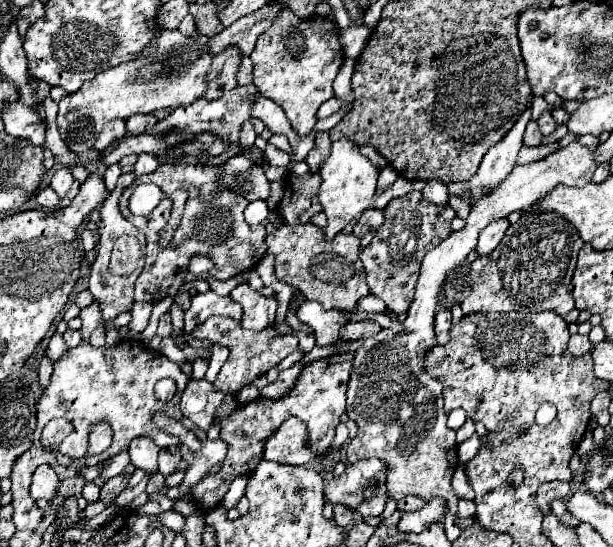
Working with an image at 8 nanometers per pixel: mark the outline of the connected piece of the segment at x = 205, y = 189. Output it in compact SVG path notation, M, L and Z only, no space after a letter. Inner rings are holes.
M161 163L155 173L137 177L133 181L133 185L123 191L123 195L119 199L119 209L121 209L123 217L129 219L147 237L147 257L145 257L145 267L135 283L135 301L155 303L163 297L177 295L179 287L189 283L187 263L189 263L189 257L195 253L203 253L215 261L215 269L211 269L209 275L219 279L219 281L227 281L241 271L253 269L261 261L261 257L265 255L265 249L267 249L267 245L263 245L263 239L267 235L265 227L263 225L249 225L243 219L243 209L247 207L249 201L241 195L235 195L235 199L233 197L225 199L219 193L223 187L215 187L217 177L219 177L217 166ZM139 183L155 183L161 187L163 193L167 193L167 197L161 199L161 203L147 217L135 217L127 207L127 201L133 193L133 187ZM177 189L189 191L189 198L186 201L181 223L177 227L169 247L159 247L159 231L167 225L169 215L171 215L169 195Z

